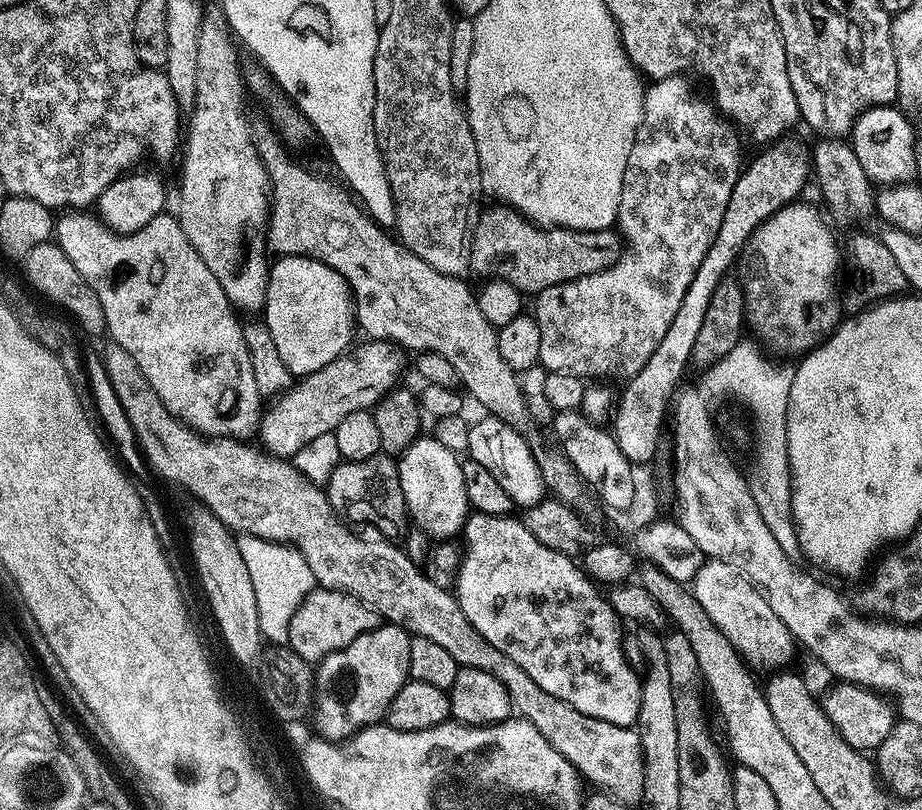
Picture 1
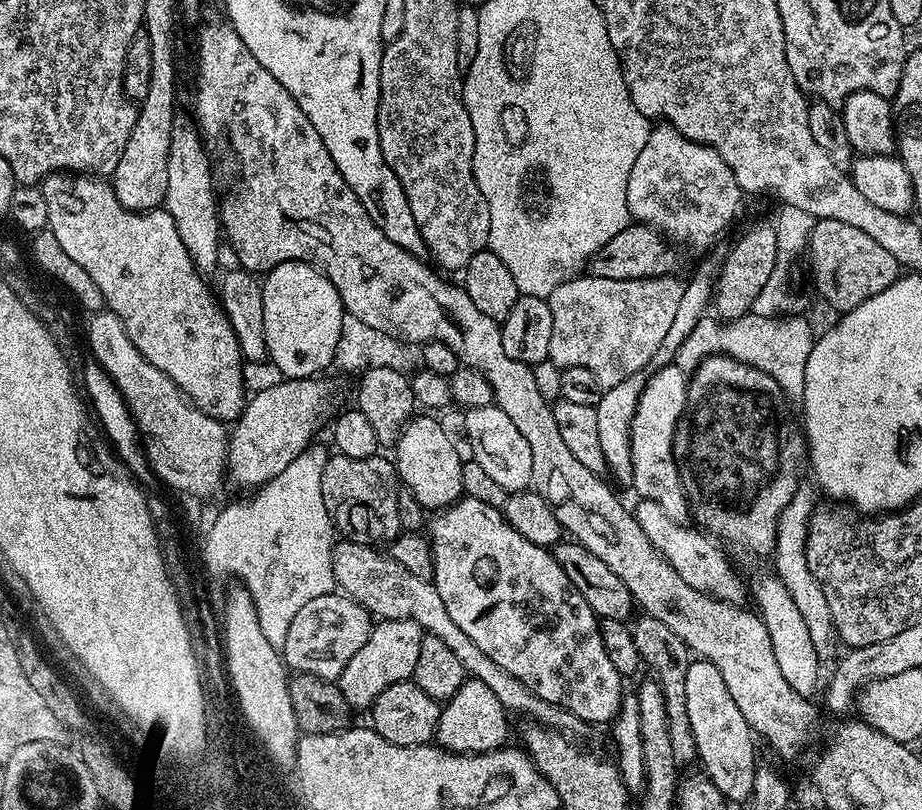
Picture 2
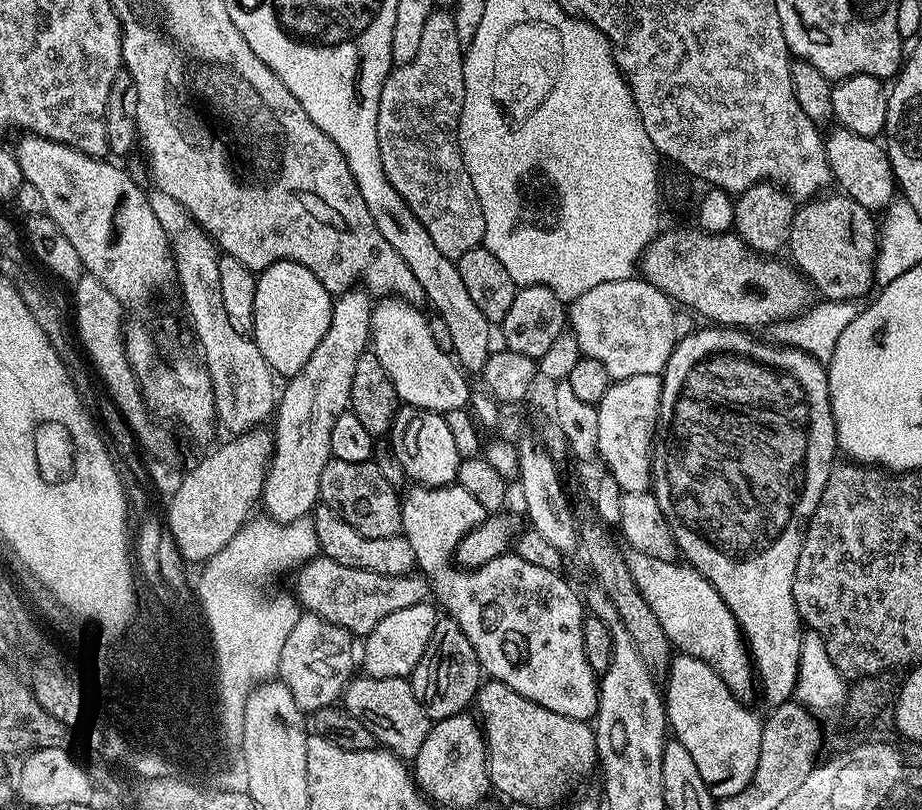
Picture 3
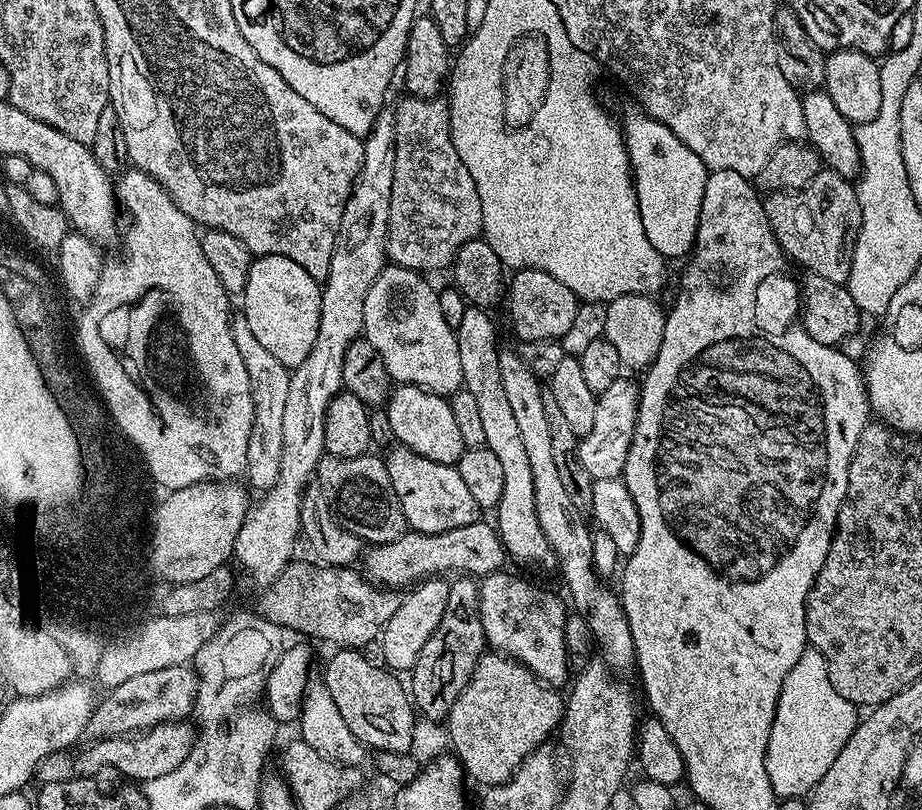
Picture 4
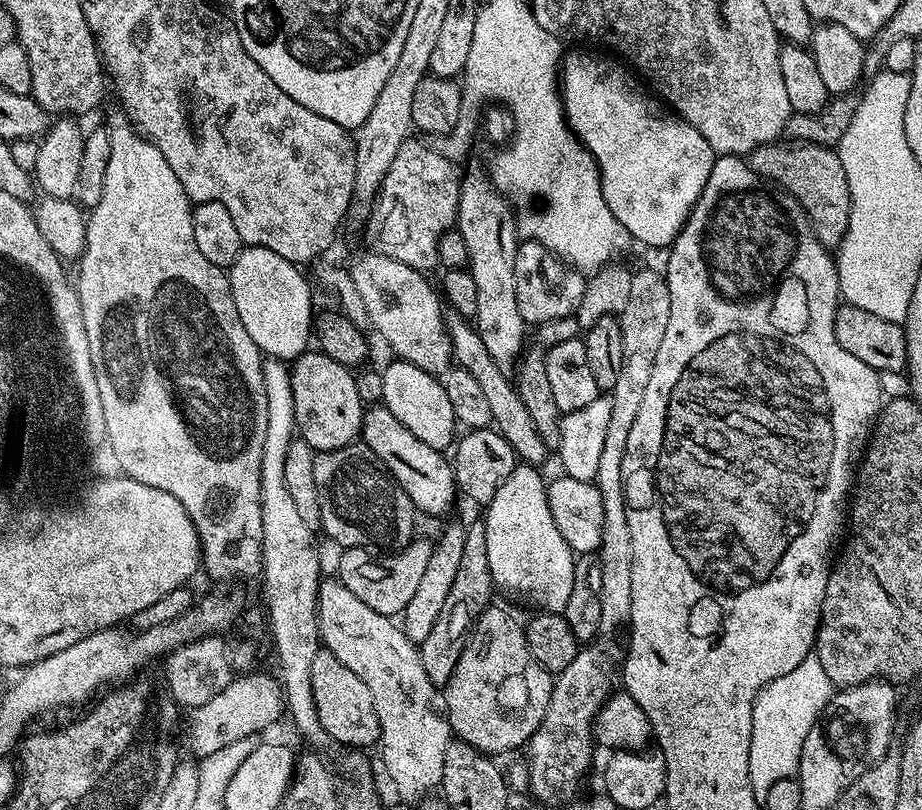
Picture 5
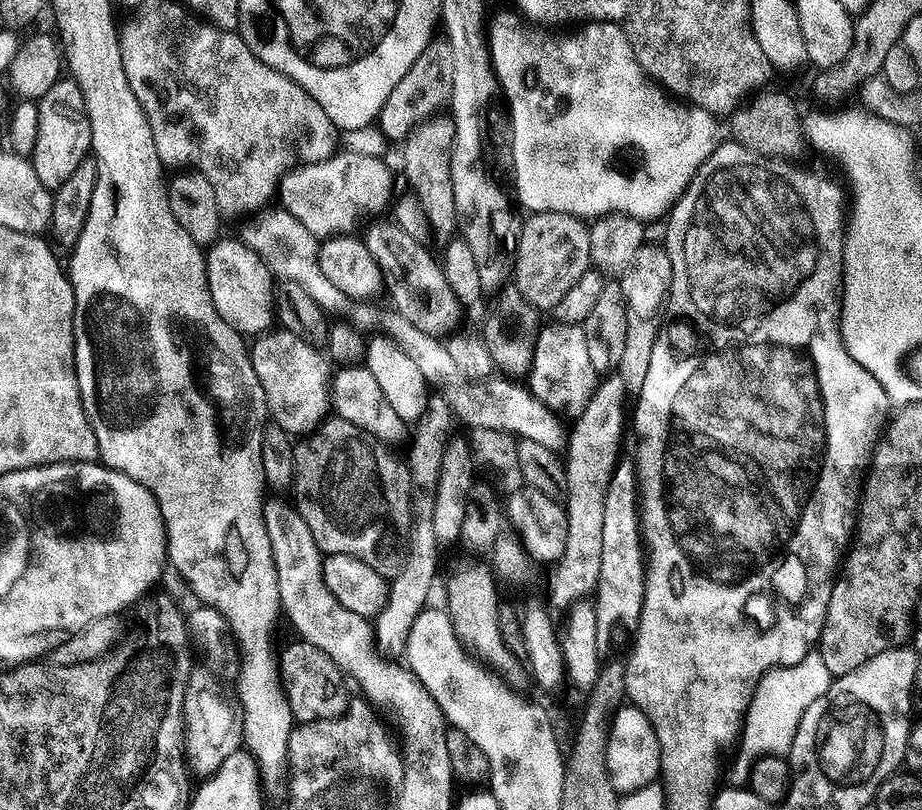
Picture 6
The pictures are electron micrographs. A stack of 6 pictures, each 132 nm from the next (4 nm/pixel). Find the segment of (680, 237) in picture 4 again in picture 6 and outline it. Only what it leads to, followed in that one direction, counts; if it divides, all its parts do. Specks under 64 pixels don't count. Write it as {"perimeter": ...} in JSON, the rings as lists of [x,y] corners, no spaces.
{"perimeter":[[[515,11],[512,12],[502,13],[493,24],[491,21],[490,51],[499,87],[503,95],[504,92],[508,95],[508,104],[512,107],[512,168],[516,171],[516,196],[520,199],[521,206],[528,208],[529,213],[561,212],[581,218],[619,214],[641,222],[649,222],[648,220],[656,220],[659,216],[660,219],[667,217],[672,211],[672,205],[688,189],[688,183],[692,181],[694,174],[698,174],[702,162],[706,162],[706,158],[710,158],[710,154],[714,154],[716,147],[722,143],[721,121],[706,110],[691,107],[673,98],[665,89],[659,87],[651,76],[647,76],[634,54],[634,46],[630,46],[619,24],[613,24],[611,20],[597,20],[577,27],[580,29],[573,36],[555,36],[552,33],[555,31],[533,26],[521,19]]]}

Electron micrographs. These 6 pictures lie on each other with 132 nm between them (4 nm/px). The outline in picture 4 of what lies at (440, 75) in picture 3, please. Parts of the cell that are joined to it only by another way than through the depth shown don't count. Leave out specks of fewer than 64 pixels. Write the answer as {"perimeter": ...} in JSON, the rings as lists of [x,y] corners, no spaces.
{"perimeter":[[[405,95],[400,104],[396,122],[396,153],[394,154],[394,186],[390,194],[390,222],[386,238],[386,256],[393,265],[409,268],[421,274],[447,269],[452,259],[466,246],[466,242],[477,239],[483,233],[482,202],[470,178],[470,170],[462,166],[458,150],[450,138],[448,102],[444,98],[427,100],[421,96]]]}

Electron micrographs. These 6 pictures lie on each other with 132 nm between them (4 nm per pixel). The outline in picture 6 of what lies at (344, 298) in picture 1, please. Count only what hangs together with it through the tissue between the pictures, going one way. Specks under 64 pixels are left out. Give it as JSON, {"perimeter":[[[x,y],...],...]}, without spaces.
{"perimeter":[[[221,238],[207,249],[209,288],[216,309],[242,334],[264,334],[273,327],[272,315],[278,304],[274,273],[263,257],[239,238]]]}

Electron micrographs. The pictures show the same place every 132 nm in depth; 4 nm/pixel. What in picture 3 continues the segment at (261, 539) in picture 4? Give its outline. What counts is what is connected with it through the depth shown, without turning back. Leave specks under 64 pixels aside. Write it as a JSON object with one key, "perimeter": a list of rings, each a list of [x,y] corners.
{"perimeter":[[[363,287],[339,293],[332,306],[330,330],[326,330],[314,354],[310,354],[310,362],[306,362],[279,393],[274,416],[272,462],[264,483],[262,508],[281,524],[305,519],[320,500],[322,470],[332,459],[330,430],[334,430],[338,414],[349,411],[354,366],[358,366],[358,358],[370,348],[373,305],[373,299]]]}

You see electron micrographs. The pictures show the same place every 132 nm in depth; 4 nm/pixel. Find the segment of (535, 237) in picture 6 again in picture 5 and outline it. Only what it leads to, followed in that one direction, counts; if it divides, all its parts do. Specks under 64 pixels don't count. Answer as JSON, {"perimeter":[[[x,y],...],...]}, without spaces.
{"perimeter":[[[524,240],[517,247],[514,283],[514,290],[518,293],[518,311],[528,326],[554,322],[554,318],[575,316],[588,285],[585,273],[576,271],[571,264],[565,264],[549,248],[533,240]]]}

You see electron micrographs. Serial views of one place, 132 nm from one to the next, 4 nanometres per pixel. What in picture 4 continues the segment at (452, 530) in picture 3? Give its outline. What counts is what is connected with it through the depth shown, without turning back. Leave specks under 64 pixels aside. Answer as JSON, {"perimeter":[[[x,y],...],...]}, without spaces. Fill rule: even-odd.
{"perimeter":[[[403,446],[387,449],[383,461],[390,474],[390,483],[394,485],[394,494],[398,494],[398,506],[402,506],[402,514],[411,531],[442,534],[478,520],[474,497],[455,466],[430,462],[430,458],[422,458],[422,454],[414,454],[414,450]],[[508,570],[485,575],[479,585],[480,617],[487,647],[525,664],[546,684],[567,685],[570,669],[566,648],[566,622],[570,612],[565,601],[560,601],[554,593],[547,592],[520,576],[511,576]]]}

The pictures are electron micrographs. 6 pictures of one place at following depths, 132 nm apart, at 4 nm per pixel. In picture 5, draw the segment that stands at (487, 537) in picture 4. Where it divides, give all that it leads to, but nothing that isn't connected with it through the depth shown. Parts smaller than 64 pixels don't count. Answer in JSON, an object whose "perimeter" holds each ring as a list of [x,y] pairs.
{"perimeter":[[[413,539],[400,552],[377,556],[365,548],[347,548],[339,554],[337,577],[343,585],[355,594],[366,606],[383,616],[397,617],[403,613],[407,602],[415,593],[423,572],[426,571],[433,543],[428,540]]]}

